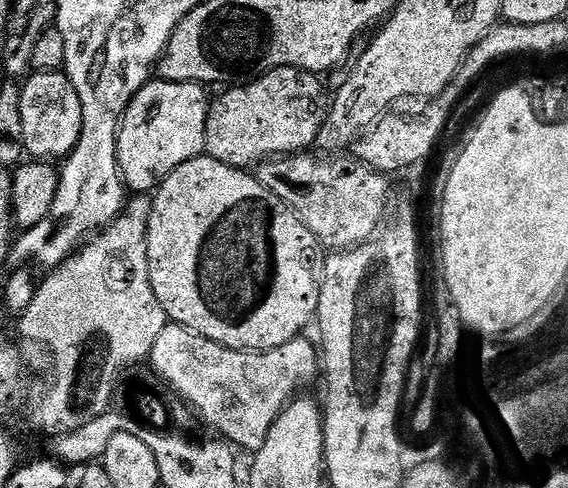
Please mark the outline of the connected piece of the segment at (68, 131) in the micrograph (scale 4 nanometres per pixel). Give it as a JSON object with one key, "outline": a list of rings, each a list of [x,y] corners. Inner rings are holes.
{"outline":[[[34,72],[21,85],[21,110],[23,111],[23,143],[25,152],[30,158],[48,162],[57,159],[53,157],[64,159],[79,143],[83,131],[83,107],[79,103],[79,95],[75,87],[64,72]]]}

